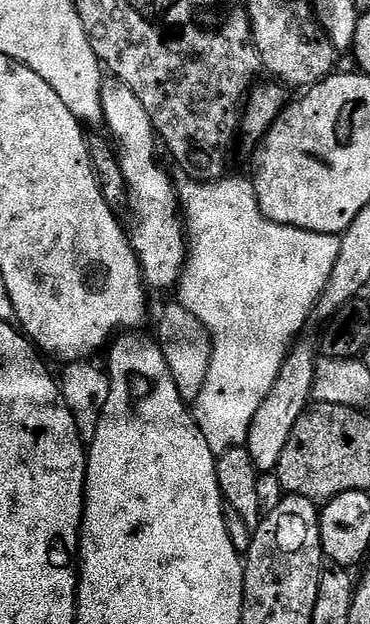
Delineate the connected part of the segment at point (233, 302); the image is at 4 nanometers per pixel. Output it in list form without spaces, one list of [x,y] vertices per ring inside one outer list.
[[[183,177],[177,183],[181,209],[185,214],[185,230],[190,239],[187,265],[183,268],[183,276],[177,287],[177,292],[179,291],[177,303],[191,313],[195,320],[198,320],[199,326],[207,330],[211,339],[211,360],[208,363],[208,373],[204,384],[200,387],[200,395],[193,402],[193,414],[195,423],[201,429],[205,441],[208,442],[210,451],[216,457],[234,447],[246,447],[249,429],[253,425],[253,417],[257,417],[257,409],[261,409],[261,401],[265,401],[265,397],[269,397],[269,389],[273,389],[273,381],[277,381],[277,373],[281,373],[284,351],[290,348],[291,344],[299,338],[300,331],[307,326],[307,319],[333,273],[333,265],[337,265],[340,240],[340,236],[337,235],[322,235],[316,231],[286,227],[280,223],[269,221],[261,213],[261,205],[257,201],[254,182],[250,178],[231,178],[224,177],[218,179],[216,183],[198,183],[196,179]]]

